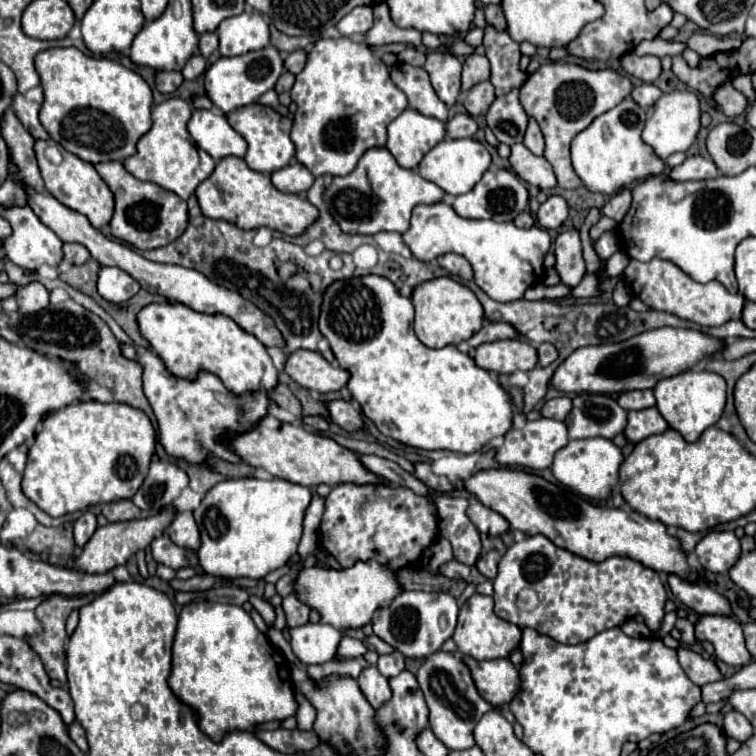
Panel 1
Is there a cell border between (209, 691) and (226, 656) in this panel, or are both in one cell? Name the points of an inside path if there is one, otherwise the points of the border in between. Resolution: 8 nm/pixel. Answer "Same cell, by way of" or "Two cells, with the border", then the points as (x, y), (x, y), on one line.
Same cell, by way of (213, 687)

